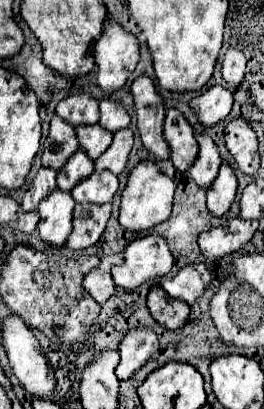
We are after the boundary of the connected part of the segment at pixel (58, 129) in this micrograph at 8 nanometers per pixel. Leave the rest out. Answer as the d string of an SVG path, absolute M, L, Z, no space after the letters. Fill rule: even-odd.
M53 116L51 120L51 130L49 136L43 144L43 164L49 164L51 168L59 170L61 164L65 164L65 160L79 148L79 140L75 134L75 128L71 124L67 124L63 118Z

